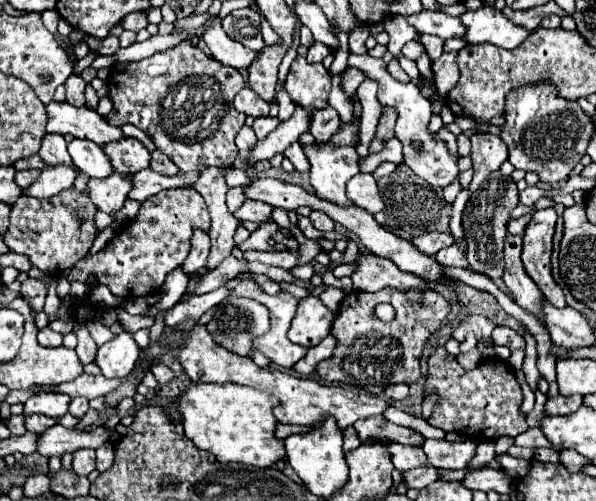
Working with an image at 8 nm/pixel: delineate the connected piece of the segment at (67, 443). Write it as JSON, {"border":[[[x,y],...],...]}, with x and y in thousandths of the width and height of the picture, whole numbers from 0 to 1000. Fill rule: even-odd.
{"border":[[[92,846],[69,866],[62,902],[82,914],[82,910],[102,910],[109,902],[122,906],[139,894],[163,898],[166,890],[180,886],[190,866],[193,866],[193,854],[180,854],[173,846],[153,858],[112,858],[102,846]]]}

